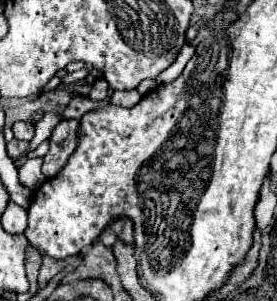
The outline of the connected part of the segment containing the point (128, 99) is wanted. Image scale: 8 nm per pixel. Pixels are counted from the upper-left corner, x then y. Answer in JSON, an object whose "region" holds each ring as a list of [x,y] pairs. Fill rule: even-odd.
{"region":[[[122,90],[122,92],[114,92],[114,96],[112,96],[112,104],[114,106],[124,106],[124,108],[132,108],[132,106],[136,106],[138,102],[140,102],[140,94],[138,94],[138,90]]]}

